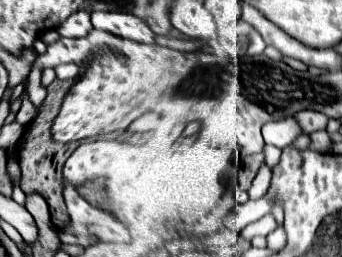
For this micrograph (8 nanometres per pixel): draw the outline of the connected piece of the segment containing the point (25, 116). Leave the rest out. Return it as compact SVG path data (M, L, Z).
M27 90L23 91L21 97L21 107L17 112L16 121L25 126L36 115L36 107L30 101Z

